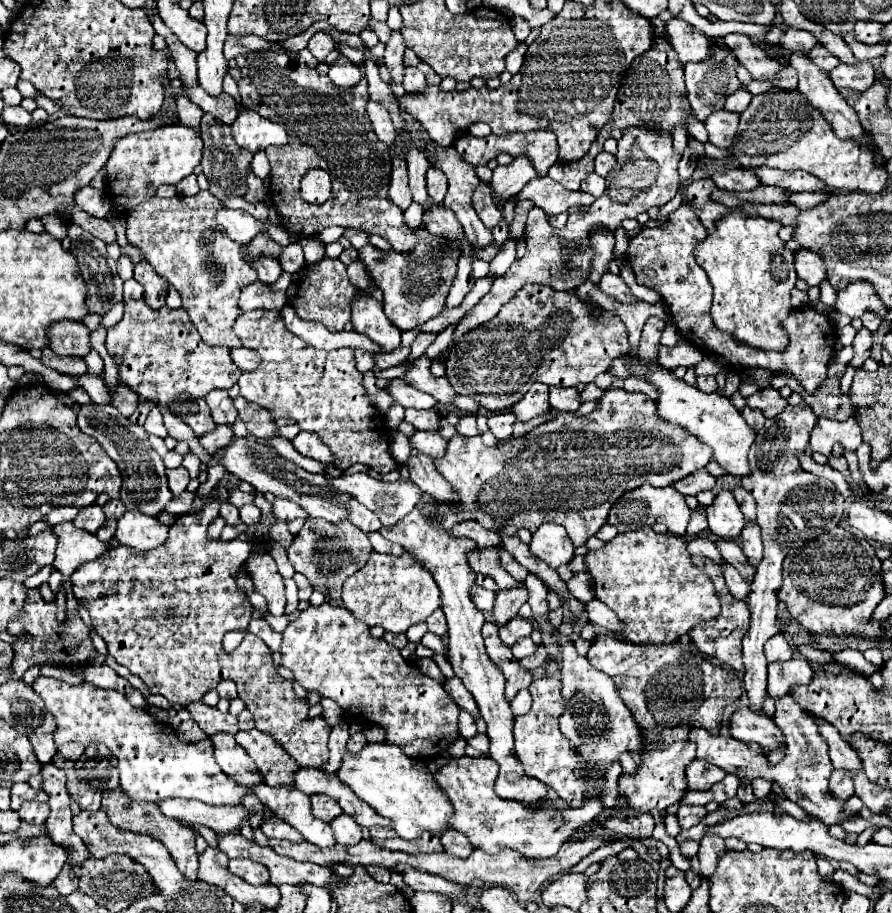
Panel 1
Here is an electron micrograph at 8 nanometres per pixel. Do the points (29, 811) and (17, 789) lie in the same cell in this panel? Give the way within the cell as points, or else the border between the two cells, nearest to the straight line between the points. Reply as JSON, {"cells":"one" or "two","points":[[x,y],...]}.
{"cells":"two","points":[[17,811],[17,809],[20,809],[20,806],[25,801],[38,801],[48,803]]}

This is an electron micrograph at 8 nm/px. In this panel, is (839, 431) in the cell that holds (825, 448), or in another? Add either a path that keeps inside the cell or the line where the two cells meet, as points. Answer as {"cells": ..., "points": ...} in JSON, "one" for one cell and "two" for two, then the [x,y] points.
{"cells":"one","points":[[831,439]]}

